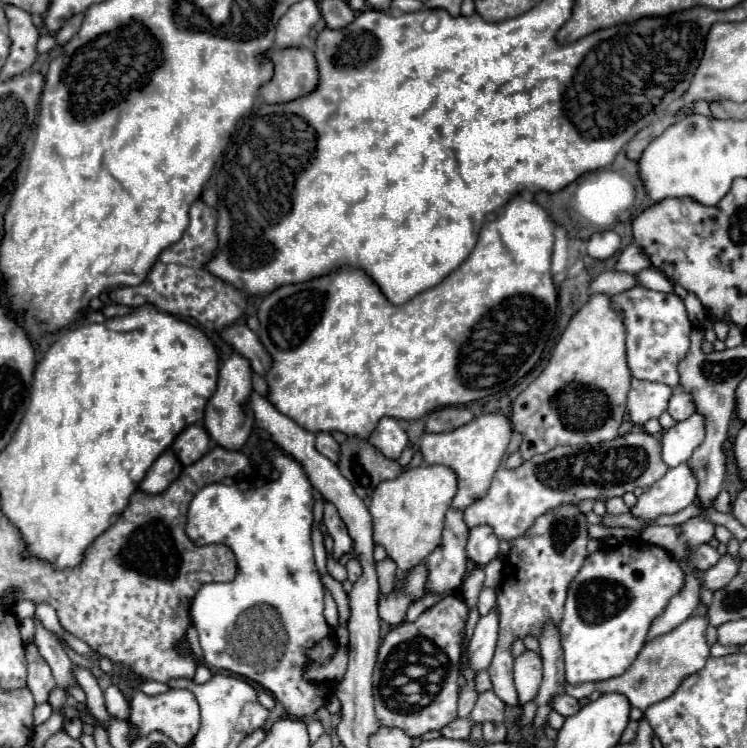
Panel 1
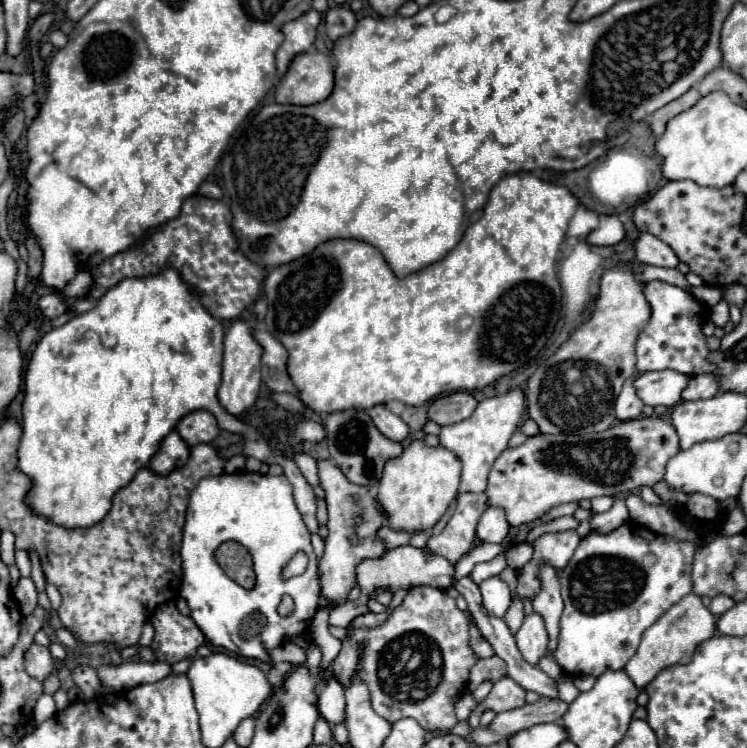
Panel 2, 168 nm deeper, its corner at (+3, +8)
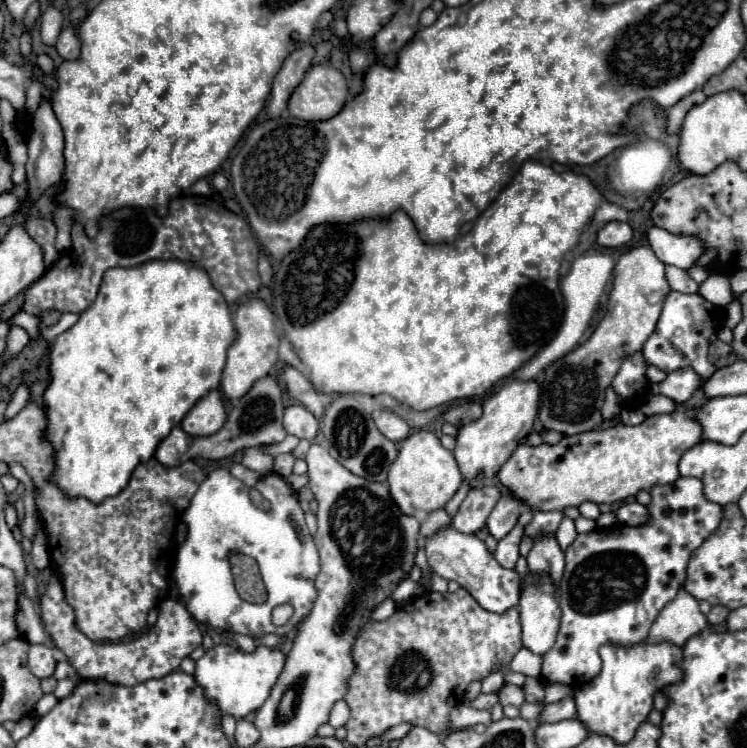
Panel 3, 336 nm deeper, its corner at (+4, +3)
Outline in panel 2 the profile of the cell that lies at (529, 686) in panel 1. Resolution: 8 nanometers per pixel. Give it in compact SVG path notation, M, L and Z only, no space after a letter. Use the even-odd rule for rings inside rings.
M538 612L526 614L524 622L516 634L516 644L526 662L536 664L548 650L548 632L544 620Z

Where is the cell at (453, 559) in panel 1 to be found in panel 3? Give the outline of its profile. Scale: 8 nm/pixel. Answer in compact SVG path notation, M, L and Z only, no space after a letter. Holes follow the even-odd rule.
M485 485L483 489L471 489L461 503L457 515L453 517L451 527L457 529L459 533L469 533L475 535L487 521L487 515L499 501L501 491L495 485Z

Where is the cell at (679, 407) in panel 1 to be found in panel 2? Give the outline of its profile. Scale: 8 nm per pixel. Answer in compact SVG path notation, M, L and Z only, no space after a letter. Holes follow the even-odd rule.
M700 374L692 376L688 386L682 392L682 400L700 400L700 398L712 398L720 392L718 376L716 374Z

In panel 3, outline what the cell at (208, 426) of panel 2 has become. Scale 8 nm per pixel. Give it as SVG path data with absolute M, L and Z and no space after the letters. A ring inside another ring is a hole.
M215 389L205 395L181 421L181 429L193 437L209 437L225 423L225 405L221 393Z

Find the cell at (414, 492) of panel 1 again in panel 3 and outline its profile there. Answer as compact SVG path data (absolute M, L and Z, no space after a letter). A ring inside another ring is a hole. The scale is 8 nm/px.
M417 431L403 441L395 463L389 469L387 481L389 481L389 493L397 503L397 507L401 509L401 513L413 515L417 509L427 513L443 509L445 503L461 487L463 477L453 453L439 443L439 437L431 431Z

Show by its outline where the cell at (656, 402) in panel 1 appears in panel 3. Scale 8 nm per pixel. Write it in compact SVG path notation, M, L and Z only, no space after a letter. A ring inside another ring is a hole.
M679 369L665 377L661 383L649 385L649 395L665 395L673 399L677 405L685 403L697 389L701 387L701 379L693 369Z

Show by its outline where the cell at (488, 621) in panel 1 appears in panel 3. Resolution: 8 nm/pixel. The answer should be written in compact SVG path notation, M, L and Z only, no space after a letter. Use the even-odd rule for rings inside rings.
M447 527L443 531L437 531L435 535L427 537L427 563L439 577L447 581L457 581L463 589L467 589L477 603L493 613L503 613L517 605L521 589L519 589L519 575L515 571L503 569L493 555L487 551L485 543L475 535L465 535L455 531L453 527Z

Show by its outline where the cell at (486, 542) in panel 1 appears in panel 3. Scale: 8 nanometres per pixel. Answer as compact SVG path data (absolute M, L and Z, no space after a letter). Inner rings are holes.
M503 495L497 501L491 515L487 517L487 531L499 541L513 529L519 515L521 515L521 511L519 511L517 499L511 495Z

